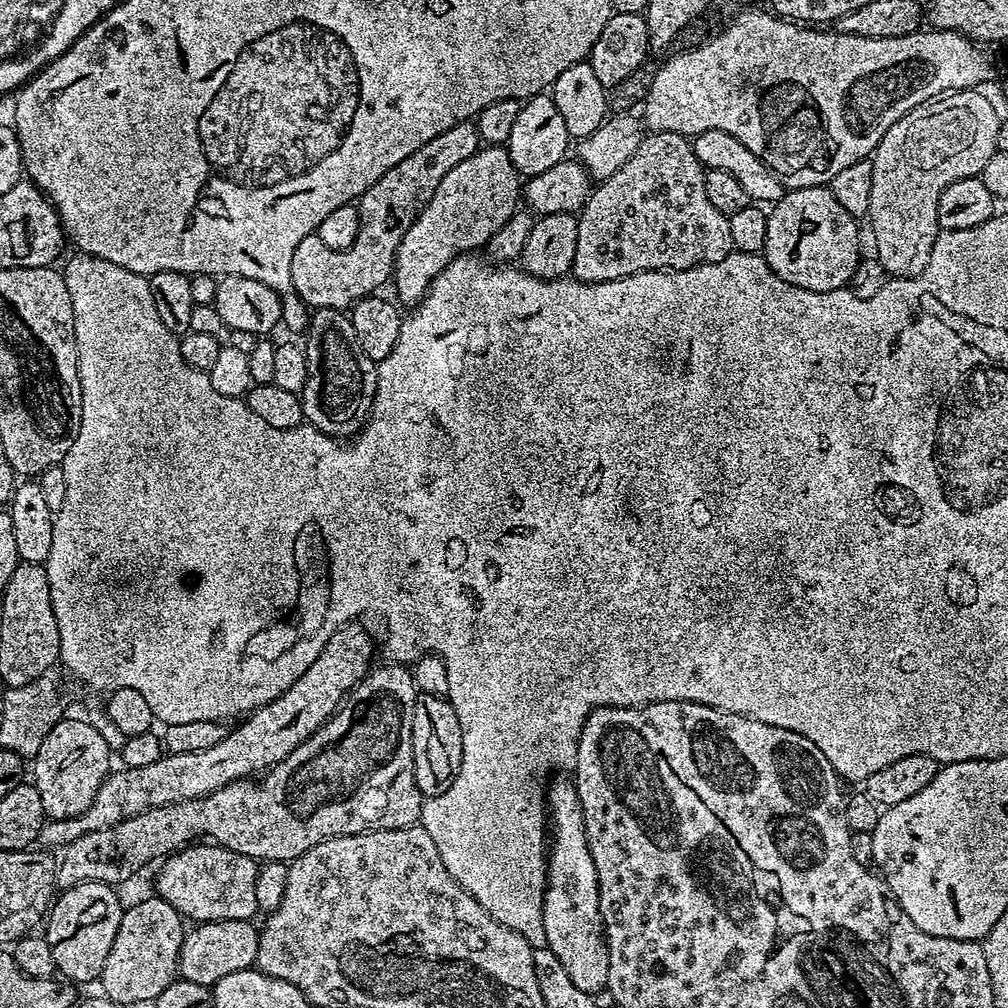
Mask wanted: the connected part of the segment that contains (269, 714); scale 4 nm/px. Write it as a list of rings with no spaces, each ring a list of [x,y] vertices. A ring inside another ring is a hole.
[[[353,622],[339,628],[326,642],[322,654],[310,662],[310,670],[306,670],[290,690],[241,719],[233,732],[232,729],[225,731],[224,740],[218,742],[218,746],[210,746],[210,750],[198,750],[194,754],[164,754],[151,766],[113,771],[102,782],[94,802],[86,811],[74,818],[48,820],[40,831],[39,843],[52,850],[60,850],[94,830],[109,828],[151,808],[199,800],[222,786],[233,784],[235,780],[263,774],[282,762],[336,713],[344,697],[373,667],[369,629],[358,625]]]

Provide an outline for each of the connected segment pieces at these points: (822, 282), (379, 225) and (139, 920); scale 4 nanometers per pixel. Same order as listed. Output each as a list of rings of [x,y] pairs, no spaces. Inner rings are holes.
[[[831,187],[822,188],[794,188],[785,191],[784,197],[771,205],[767,213],[766,242],[762,253],[764,260],[782,278],[782,282],[790,282],[790,286],[798,286],[802,290],[815,292],[829,292],[848,286],[855,268],[859,266],[862,253],[860,253],[860,228],[857,217],[846,214],[834,198]]]
[[[475,123],[455,124],[450,130],[438,134],[438,138],[430,138],[430,142],[426,142],[426,146],[418,146],[418,150],[414,150],[414,154],[410,154],[410,158],[402,158],[402,162],[398,162],[398,166],[386,170],[386,174],[382,174],[382,178],[378,178],[378,182],[374,182],[374,186],[370,186],[370,190],[366,190],[360,196],[358,201],[360,229],[358,238],[354,238],[352,248],[339,252],[330,250],[330,246],[325,246],[314,234],[302,238],[302,242],[298,242],[297,248],[294,250],[294,258],[290,262],[290,278],[294,282],[294,290],[304,299],[304,303],[308,305],[309,309],[333,308],[342,312],[351,309],[352,305],[357,304],[362,298],[379,293],[380,287],[387,280],[389,283],[393,279],[398,246],[402,242],[406,230],[410,230],[410,226],[416,221],[418,214],[430,202],[434,190],[438,190],[438,182],[442,182],[442,178],[446,178],[446,174],[450,174],[450,170],[454,170],[454,166],[458,166],[458,162],[470,158],[470,154],[474,154],[479,147],[481,147],[480,135],[476,132]]]
[[[155,894],[149,896],[149,900],[140,900],[133,908],[125,907],[124,917],[118,926],[118,938],[114,938],[114,946],[110,946],[110,955],[98,981],[99,987],[104,987],[103,995],[119,1006],[140,1004],[143,1000],[156,1001],[158,994],[162,994],[162,990],[166,990],[166,986],[170,986],[170,982],[178,976],[186,921],[178,910],[174,910],[174,906],[170,906],[170,902]]]

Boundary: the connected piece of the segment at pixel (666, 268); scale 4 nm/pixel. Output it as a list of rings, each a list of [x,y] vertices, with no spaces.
[[[648,132],[641,139],[638,150],[634,150],[634,154],[630,154],[628,161],[624,165],[618,166],[618,170],[614,170],[614,174],[610,174],[610,178],[599,181],[589,192],[588,201],[578,213],[578,246],[574,249],[571,275],[577,280],[595,282],[597,280],[617,280],[623,276],[638,274],[639,272],[671,272],[672,270],[693,268],[699,264],[722,262],[722,258],[726,258],[734,250],[730,238],[730,222],[728,216],[722,214],[722,210],[711,205],[710,200],[706,198],[705,171],[694,154],[689,137],[673,132]]]

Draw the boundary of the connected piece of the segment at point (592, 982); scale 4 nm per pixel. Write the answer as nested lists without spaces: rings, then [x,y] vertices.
[[[545,891],[542,926],[546,930],[546,947],[554,950],[574,986],[589,994],[603,993],[608,986],[610,958],[604,939],[600,896],[568,896],[568,892]]]

